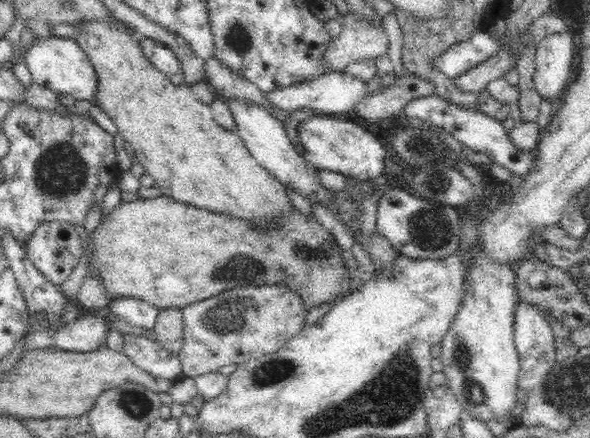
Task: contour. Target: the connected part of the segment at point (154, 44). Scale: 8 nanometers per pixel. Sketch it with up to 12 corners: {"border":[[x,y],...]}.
{"border":[[151,38],[140,42],[145,58],[170,84],[184,83],[177,55]]}

